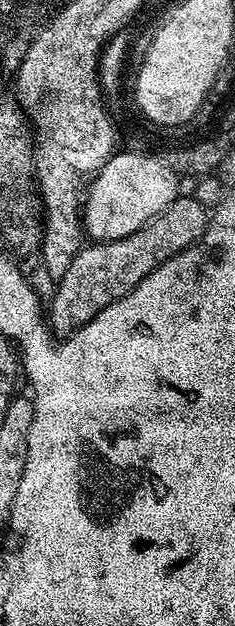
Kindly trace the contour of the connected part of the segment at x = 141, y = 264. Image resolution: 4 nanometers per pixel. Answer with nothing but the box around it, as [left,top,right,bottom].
[47,194,207,334]

